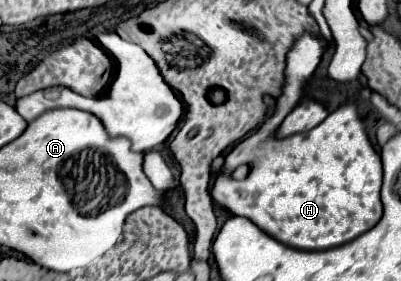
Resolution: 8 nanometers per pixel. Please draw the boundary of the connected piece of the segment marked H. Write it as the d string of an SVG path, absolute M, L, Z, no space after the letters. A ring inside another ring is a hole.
M310 31L294 39L288 51L284 87L276 99L274 113L254 135L242 139L226 155L226 173L212 187L212 199L232 215L246 217L276 241L304 251L344 245L370 231L382 217L382 161L366 135L363 121L358 119L354 103L342 105L312 131L284 139L276 137L276 128L301 99L306 82L321 61L324 47L326 39ZM238 165L250 167L248 177L242 181L234 181L228 175Z

